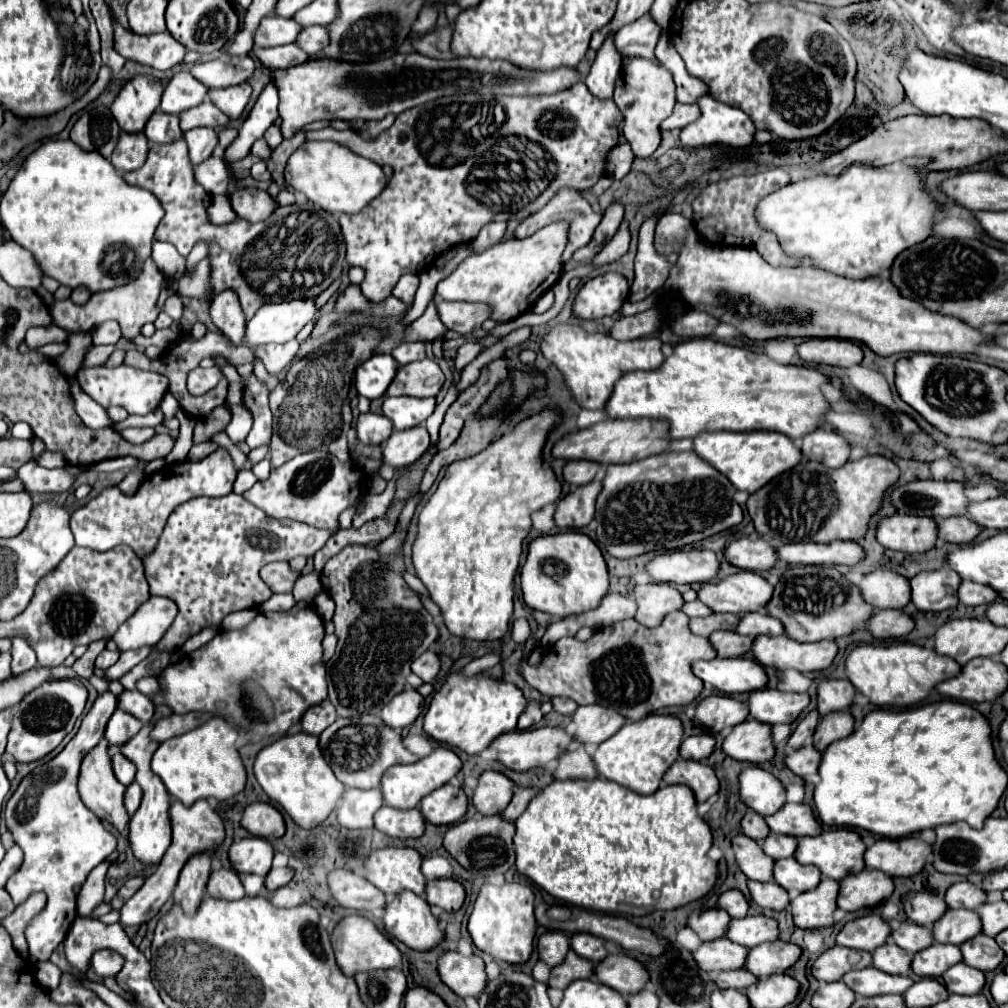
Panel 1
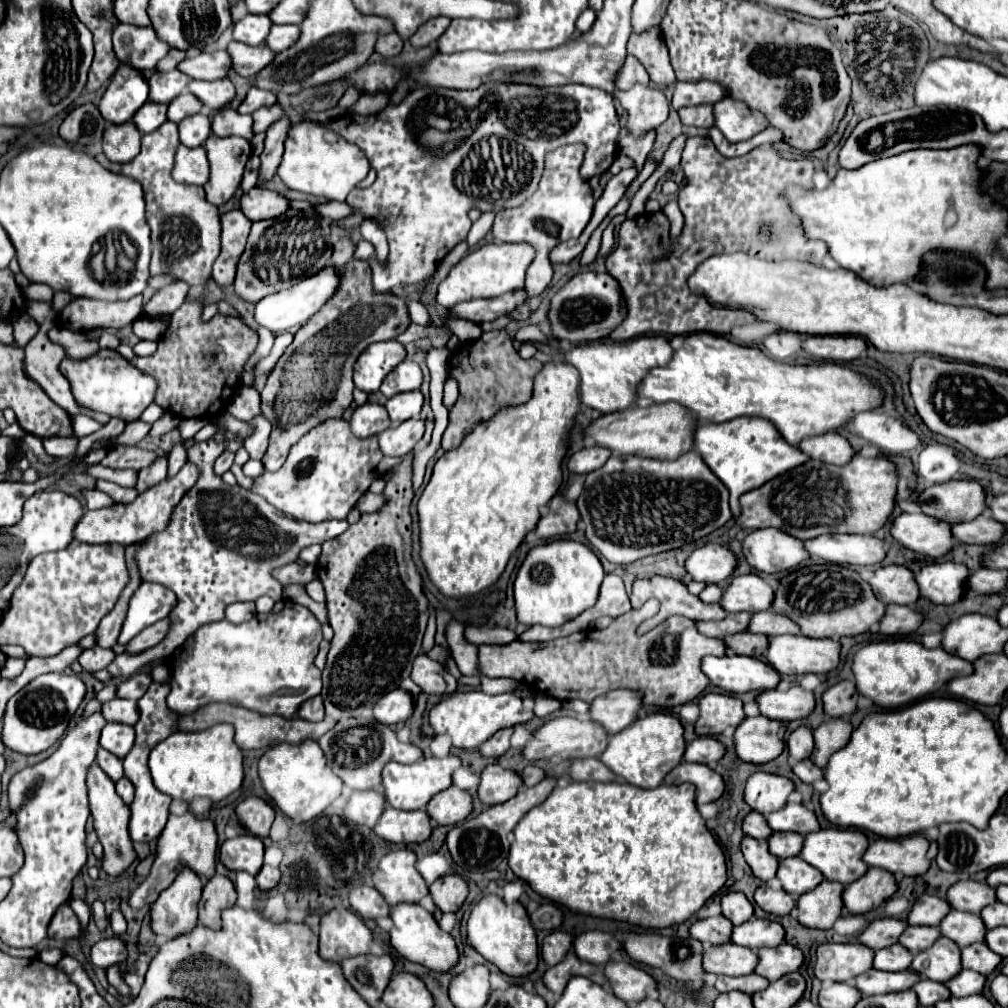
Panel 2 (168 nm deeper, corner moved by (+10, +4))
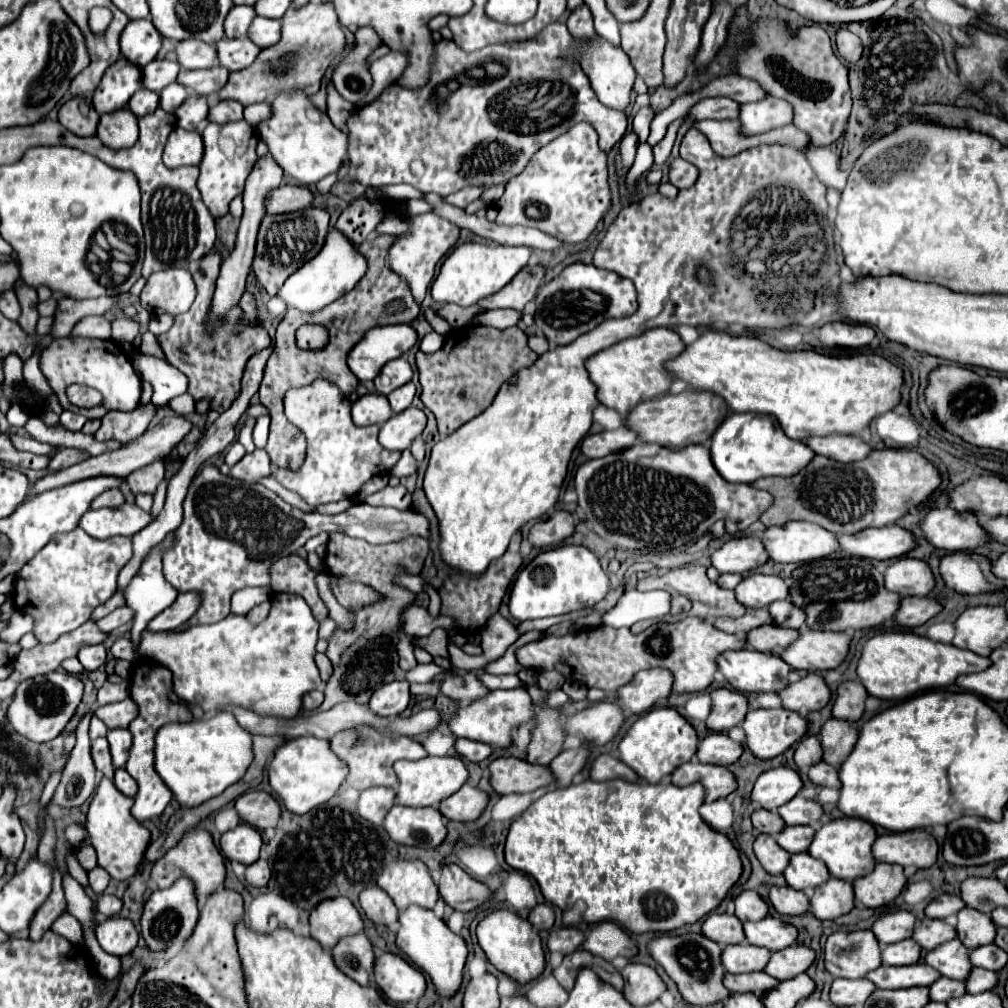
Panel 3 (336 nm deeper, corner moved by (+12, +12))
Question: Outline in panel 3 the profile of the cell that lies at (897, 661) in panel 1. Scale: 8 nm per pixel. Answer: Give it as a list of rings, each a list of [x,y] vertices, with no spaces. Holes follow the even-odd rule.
[[[878,633],[862,647],[858,661],[858,677],[866,691],[880,699],[906,699],[916,693],[952,685],[958,675],[978,673],[990,667],[988,657],[980,657],[972,651],[956,649],[954,645],[936,643],[928,637],[914,633]]]

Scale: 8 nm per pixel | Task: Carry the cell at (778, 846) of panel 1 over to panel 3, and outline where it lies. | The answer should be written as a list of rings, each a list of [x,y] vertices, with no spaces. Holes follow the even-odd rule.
[[[786,825],[778,835],[774,835],[776,843],[788,853],[808,851],[812,837],[814,837],[814,827],[808,827],[808,825],[796,825],[796,827]]]

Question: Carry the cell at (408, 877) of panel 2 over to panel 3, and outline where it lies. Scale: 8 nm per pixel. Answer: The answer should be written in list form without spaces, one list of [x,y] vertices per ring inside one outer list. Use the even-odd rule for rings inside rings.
[[[396,859],[384,867],[376,883],[392,897],[398,909],[420,905],[432,909],[438,899],[438,887],[432,881],[428,867],[418,859]]]

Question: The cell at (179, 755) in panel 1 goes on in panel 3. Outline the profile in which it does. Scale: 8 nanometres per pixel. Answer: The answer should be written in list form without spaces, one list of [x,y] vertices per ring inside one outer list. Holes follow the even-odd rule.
[[[220,711],[206,721],[168,723],[156,733],[154,767],[182,807],[196,807],[226,787],[238,783],[252,761],[252,735],[244,731],[230,711]]]

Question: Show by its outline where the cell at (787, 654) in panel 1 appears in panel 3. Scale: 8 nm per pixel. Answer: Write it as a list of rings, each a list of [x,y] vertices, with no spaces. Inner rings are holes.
[[[802,629],[800,637],[780,651],[780,657],[792,669],[828,671],[836,669],[844,661],[848,645],[850,645],[848,633]]]

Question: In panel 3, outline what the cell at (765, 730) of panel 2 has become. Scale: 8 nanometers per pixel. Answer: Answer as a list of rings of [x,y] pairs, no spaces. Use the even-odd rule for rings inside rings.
[[[756,709],[742,723],[746,745],[758,759],[772,759],[798,743],[806,733],[806,719],[788,709]]]

